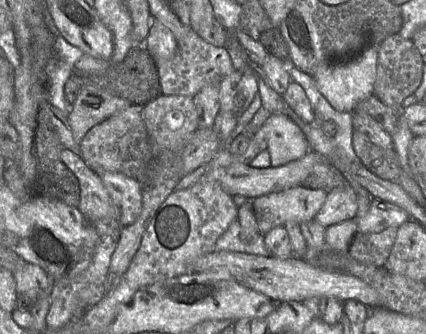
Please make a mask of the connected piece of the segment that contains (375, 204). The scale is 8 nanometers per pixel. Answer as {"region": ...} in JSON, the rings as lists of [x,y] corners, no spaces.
{"region":[[[374,198],[368,211],[356,217],[357,233],[377,233],[389,227],[398,227],[409,220],[409,215],[395,204]]]}

